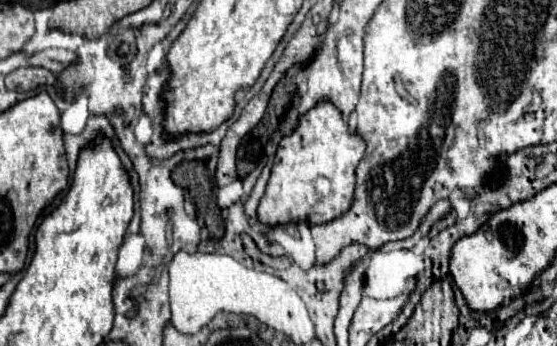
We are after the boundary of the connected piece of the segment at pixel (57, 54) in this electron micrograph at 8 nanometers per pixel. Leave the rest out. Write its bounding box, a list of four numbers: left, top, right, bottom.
[29,49,77,73]

